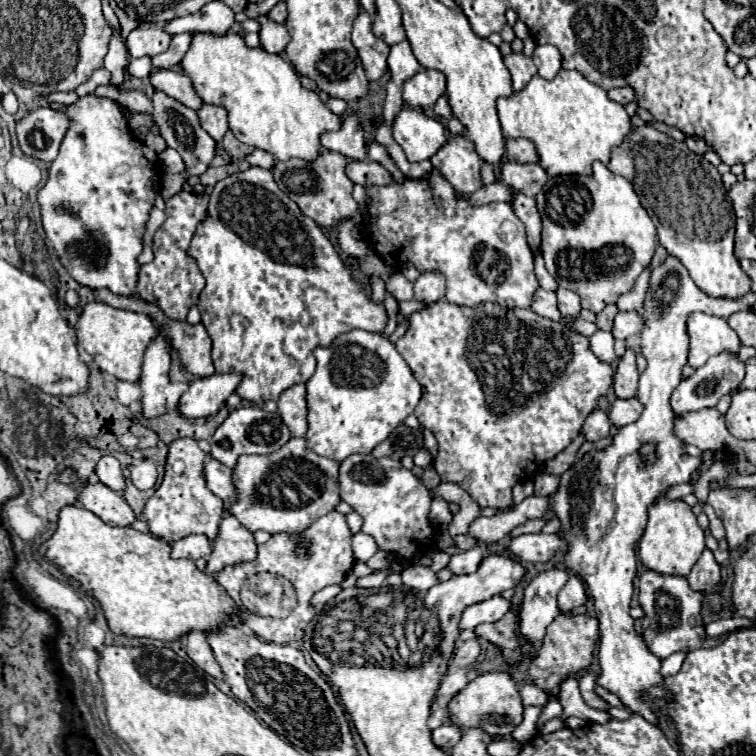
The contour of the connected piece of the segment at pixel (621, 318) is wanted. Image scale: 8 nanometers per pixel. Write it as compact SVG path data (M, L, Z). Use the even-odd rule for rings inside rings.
M618 312L612 328L614 338L636 338L642 330L642 318L638 312Z

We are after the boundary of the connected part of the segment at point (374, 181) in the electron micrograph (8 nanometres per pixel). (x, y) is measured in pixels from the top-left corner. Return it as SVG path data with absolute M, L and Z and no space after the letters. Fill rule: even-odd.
M348 160L346 174L352 182L362 186L382 186L392 182L390 172L380 162L370 160Z

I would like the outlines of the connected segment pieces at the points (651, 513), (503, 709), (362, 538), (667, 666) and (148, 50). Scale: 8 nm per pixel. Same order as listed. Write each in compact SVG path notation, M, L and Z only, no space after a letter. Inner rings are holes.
M662 492L648 506L648 522L638 544L638 556L642 564L660 574L688 576L688 572L700 558L700 552L704 552L704 530L698 526L692 506L682 500L670 500L666 492Z
M482 672L448 702L448 716L450 722L456 724L456 728L482 728L490 736L514 732L514 728L522 722L522 712L524 706L518 692L518 684L508 672Z
M362 532L353 535L352 548L355 561L357 562L366 562L378 550L375 540L371 536Z
M676 652L676 654L668 656L668 658L662 662L662 668L660 668L660 674L662 674L662 678L674 676L674 674L680 670L680 666L682 666L684 658L686 658L686 654L684 654L684 652Z
M134 28L128 36L128 52L132 58L154 56L168 48L172 36L162 28Z

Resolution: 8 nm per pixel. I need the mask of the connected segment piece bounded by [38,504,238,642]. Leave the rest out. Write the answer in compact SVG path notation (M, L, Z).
M76 504L64 506L60 510L56 532L38 550L52 564L56 564L66 576L78 580L80 586L100 602L106 622L114 634L126 634L134 638L138 636L156 638L156 640L170 642L192 630L210 632L238 612L232 600L220 588L220 584L212 576L200 572L192 560L170 558L168 542L158 540L152 534L138 532L130 526L126 528L108 526L96 514Z

